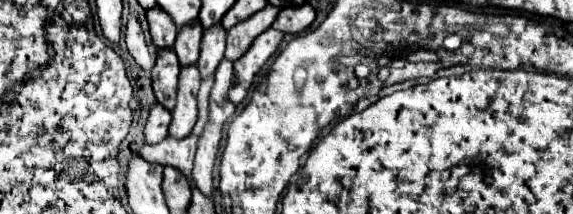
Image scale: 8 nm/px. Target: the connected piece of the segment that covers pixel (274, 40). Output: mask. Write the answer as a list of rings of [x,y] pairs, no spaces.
[[[269,28],[257,40],[253,40],[251,48],[235,62],[235,76],[233,76],[235,84],[229,90],[229,100],[231,102],[239,104],[247,96],[255,74],[273,56],[273,52],[277,50],[281,40],[283,40],[283,34],[275,28]]]

